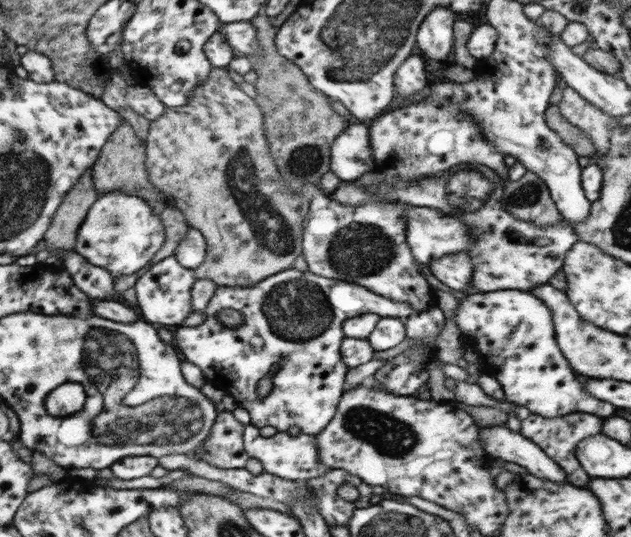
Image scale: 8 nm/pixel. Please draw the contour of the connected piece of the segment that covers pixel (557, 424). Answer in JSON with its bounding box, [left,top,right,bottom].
[520,413,603,488]

